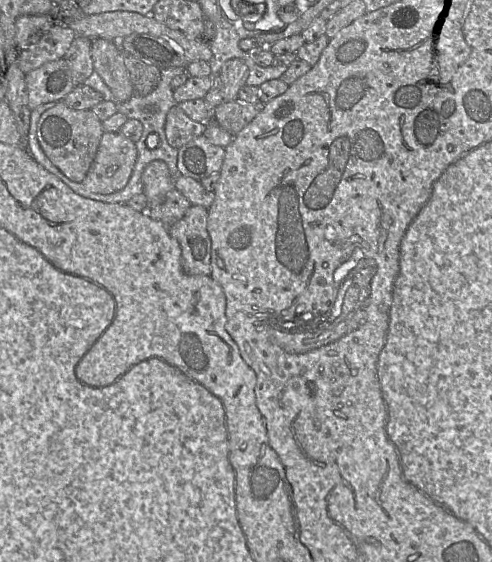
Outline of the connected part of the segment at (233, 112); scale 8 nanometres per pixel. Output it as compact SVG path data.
M239 100L224 101L212 111L213 121L235 136L249 124L264 108L264 103L242 103Z

